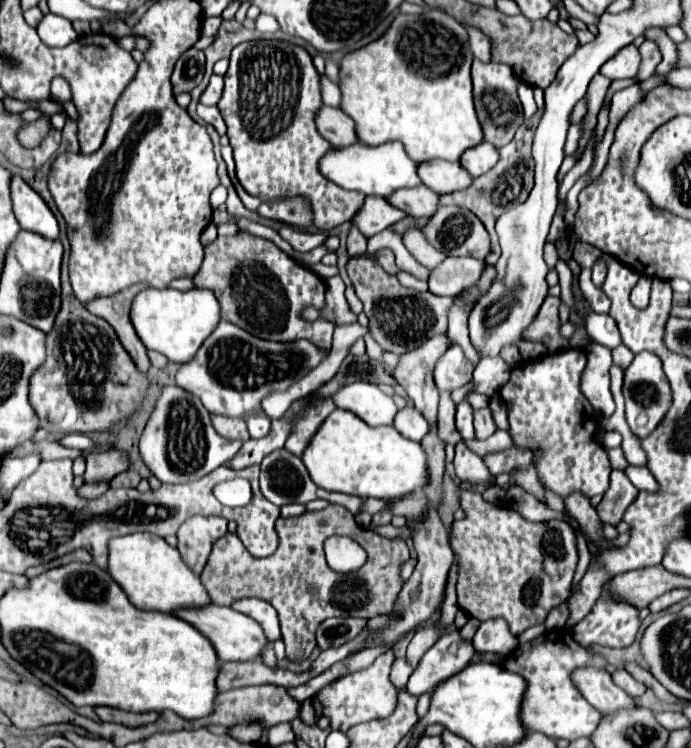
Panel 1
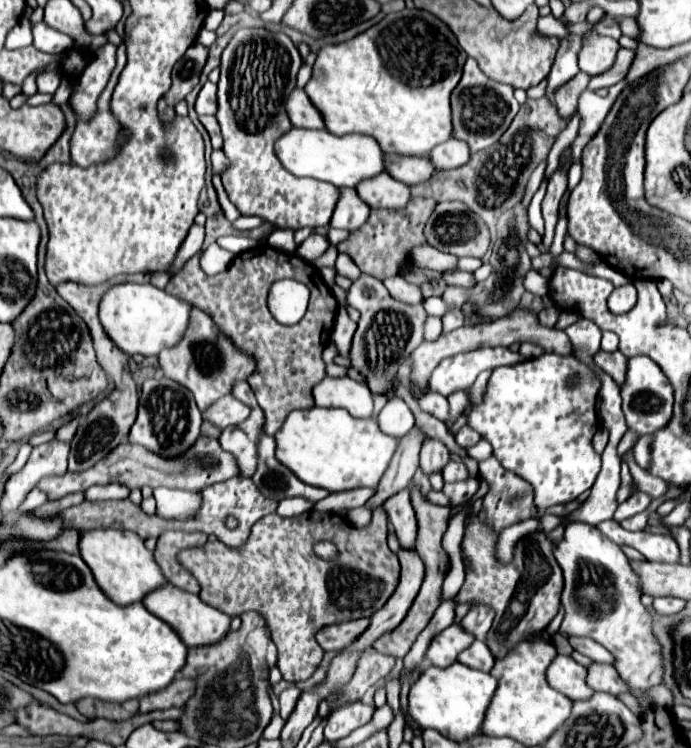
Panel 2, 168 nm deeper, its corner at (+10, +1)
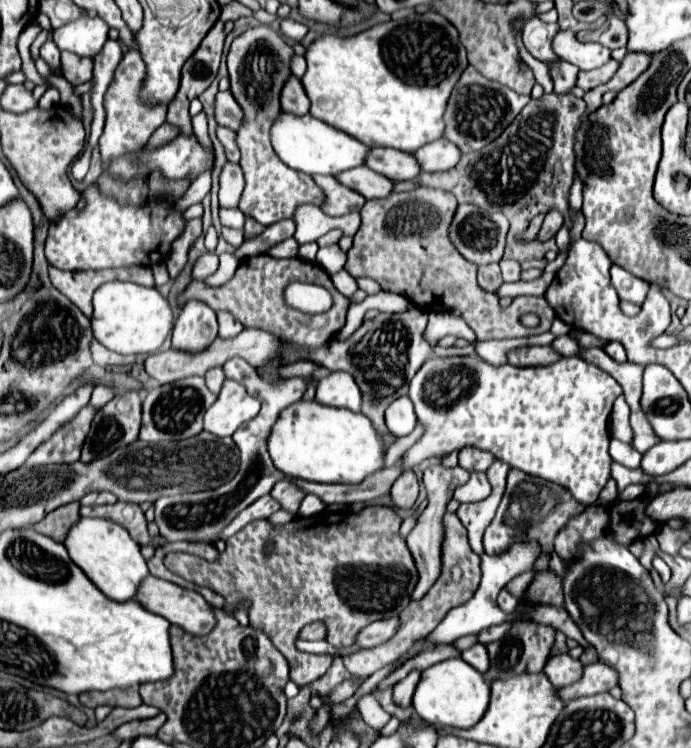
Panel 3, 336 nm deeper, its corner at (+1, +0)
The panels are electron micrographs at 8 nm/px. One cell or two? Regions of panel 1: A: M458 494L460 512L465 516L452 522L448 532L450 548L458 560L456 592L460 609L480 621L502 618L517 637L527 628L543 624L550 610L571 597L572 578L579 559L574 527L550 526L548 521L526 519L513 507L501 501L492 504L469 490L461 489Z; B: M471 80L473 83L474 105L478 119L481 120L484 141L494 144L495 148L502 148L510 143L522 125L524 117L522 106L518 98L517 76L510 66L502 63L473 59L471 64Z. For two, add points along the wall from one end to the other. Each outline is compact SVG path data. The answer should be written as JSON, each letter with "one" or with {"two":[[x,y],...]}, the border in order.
{"A":"one","B":"one"}

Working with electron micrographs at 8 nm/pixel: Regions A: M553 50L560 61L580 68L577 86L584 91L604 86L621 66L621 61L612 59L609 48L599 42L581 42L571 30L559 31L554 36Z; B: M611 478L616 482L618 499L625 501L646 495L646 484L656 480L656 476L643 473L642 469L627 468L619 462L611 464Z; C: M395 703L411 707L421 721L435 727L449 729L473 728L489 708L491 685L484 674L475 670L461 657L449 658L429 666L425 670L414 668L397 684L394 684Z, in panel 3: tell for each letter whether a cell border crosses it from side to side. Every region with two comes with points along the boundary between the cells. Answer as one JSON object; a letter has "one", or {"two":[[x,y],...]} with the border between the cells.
{"A":{"two":[[611,59],[597,68],[580,71]]},"B":{"two":[[645,485],[638,482],[630,484],[618,493]]},"C":{"two":[[422,670],[411,698],[411,706]]}}

